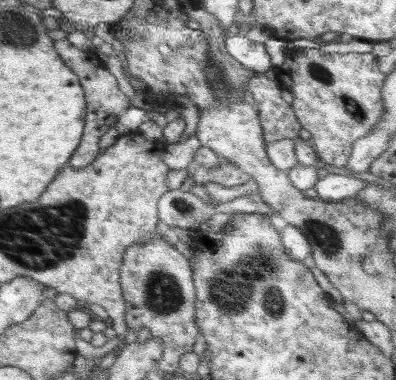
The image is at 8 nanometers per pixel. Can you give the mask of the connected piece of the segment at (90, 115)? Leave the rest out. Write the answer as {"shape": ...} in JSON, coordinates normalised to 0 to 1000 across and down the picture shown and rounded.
{"shape":[[[169,100],[139,105],[136,124],[139,137],[154,147],[169,176],[199,205],[220,266],[215,350],[210,350],[210,366],[205,366],[194,397],[184,403],[184,413],[169,426],[169,434],[179,434],[182,442],[205,445],[220,439],[253,405],[258,392],[250,389],[250,366],[265,355],[275,334],[288,329],[298,308],[328,279],[326,258],[301,237],[295,208],[260,171],[237,132],[215,137],[194,129],[194,124],[177,116]]]}

